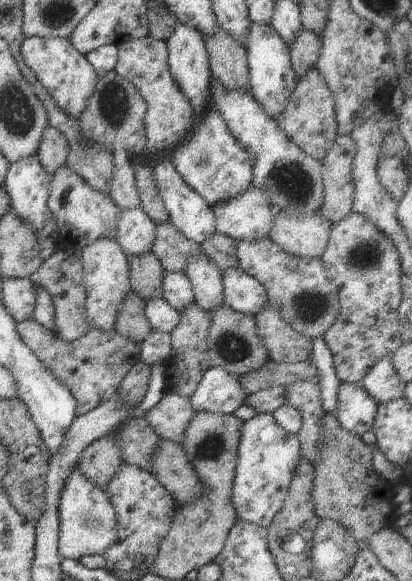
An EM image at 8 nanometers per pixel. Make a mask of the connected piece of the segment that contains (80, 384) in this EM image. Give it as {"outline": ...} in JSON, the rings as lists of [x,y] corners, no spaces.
{"outline":[[[33,319],[17,323],[16,331],[22,343],[44,363],[44,367],[70,391],[76,400],[76,417],[86,415],[118,394],[118,387],[130,367],[141,361],[141,345],[122,337],[116,330],[91,329],[74,344],[64,341],[56,332],[48,331]]]}

